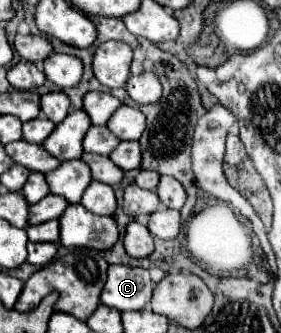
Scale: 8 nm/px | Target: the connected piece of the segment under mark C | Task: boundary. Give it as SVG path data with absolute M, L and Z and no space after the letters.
M109 265L107 283L101 291L101 303L117 311L139 311L151 301L153 281L141 267Z

